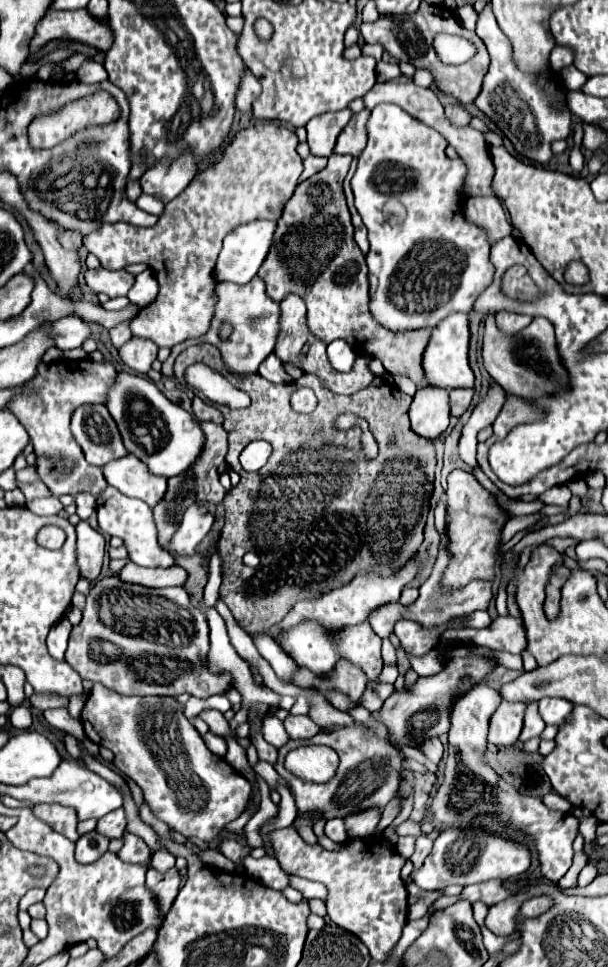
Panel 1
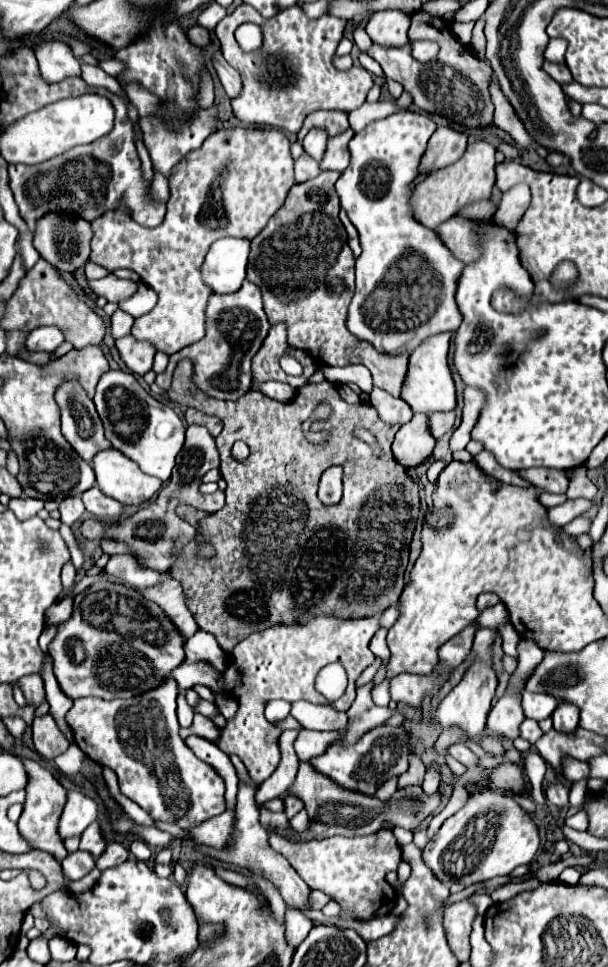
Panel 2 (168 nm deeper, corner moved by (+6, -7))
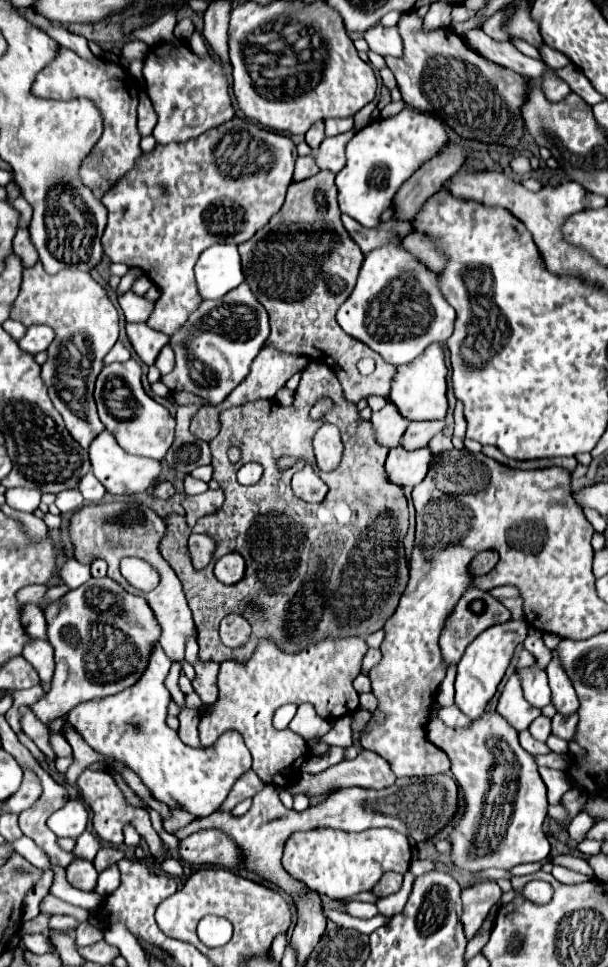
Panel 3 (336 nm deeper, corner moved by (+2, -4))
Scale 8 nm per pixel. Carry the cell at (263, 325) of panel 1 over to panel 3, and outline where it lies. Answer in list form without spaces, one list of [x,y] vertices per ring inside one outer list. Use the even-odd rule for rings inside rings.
[[[246,283],[218,301],[202,301],[198,311],[190,315],[190,321],[170,337],[170,345],[176,353],[176,367],[168,375],[162,375],[162,383],[170,391],[190,391],[218,405],[246,379],[268,335],[268,313]]]

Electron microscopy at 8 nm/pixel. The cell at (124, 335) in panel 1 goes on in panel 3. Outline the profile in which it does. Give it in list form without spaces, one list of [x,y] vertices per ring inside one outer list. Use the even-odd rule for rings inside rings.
[[[132,291],[122,295],[118,301],[120,301],[120,307],[122,307],[124,317],[126,317],[128,323],[144,323],[154,309],[154,305],[150,301],[146,301],[144,297],[134,295]]]

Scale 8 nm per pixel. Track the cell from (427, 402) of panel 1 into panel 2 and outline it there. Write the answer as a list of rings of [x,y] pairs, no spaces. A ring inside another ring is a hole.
[[[416,414],[408,424],[404,424],[394,438],[392,454],[404,468],[416,468],[424,464],[434,450],[436,440],[428,430],[428,416]]]

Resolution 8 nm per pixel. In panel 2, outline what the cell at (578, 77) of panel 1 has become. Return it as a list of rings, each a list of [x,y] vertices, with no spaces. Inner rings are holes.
[[[544,60],[542,68],[544,68],[544,70],[546,70],[546,72],[556,80],[556,82],[560,82],[560,84],[572,82],[572,74],[570,74],[570,70],[568,70],[566,64],[554,64],[554,62]]]

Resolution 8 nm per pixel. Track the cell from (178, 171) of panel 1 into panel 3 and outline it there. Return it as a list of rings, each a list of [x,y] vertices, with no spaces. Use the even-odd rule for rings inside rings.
[[[172,39],[152,47],[144,59],[144,81],[148,97],[152,99],[154,111],[158,115],[158,123],[152,133],[158,145],[194,139],[234,117],[228,81],[220,63],[216,63],[210,55],[198,59],[190,51],[188,41]]]

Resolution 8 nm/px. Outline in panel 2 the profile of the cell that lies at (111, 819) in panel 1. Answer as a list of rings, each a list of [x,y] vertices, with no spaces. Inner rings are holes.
[[[94,822],[94,824],[90,824],[90,826],[86,828],[86,832],[82,832],[82,836],[80,836],[80,850],[86,850],[86,852],[90,852],[94,858],[98,858],[98,856],[104,852],[104,848],[106,848],[104,836],[102,836],[102,832],[100,832],[98,822]]]

